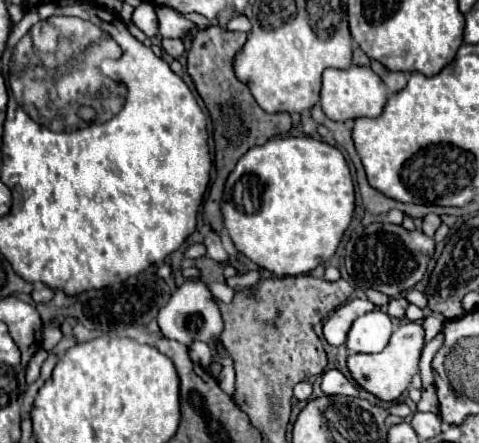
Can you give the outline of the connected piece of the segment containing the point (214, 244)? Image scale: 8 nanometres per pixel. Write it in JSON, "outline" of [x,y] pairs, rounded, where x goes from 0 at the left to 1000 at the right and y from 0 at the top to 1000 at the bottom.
{"outline":[[[441,519],[436,530],[426,544],[426,553],[430,555],[432,562],[430,569],[432,582],[438,582],[453,591],[478,589],[478,576],[466,558],[459,528],[453,528],[451,524],[445,524],[445,519]]]}

